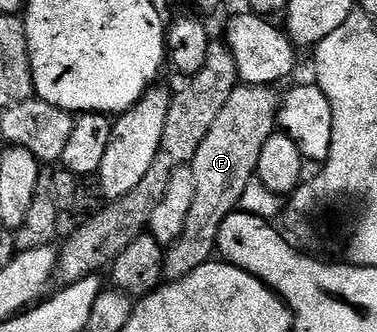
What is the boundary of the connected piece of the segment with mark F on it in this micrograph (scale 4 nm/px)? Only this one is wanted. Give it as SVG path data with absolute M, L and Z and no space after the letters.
M238 85L231 97L227 97L227 105L219 109L219 117L215 117L215 125L211 125L207 137L203 137L203 145L199 145L191 164L195 177L195 201L191 201L183 233L164 248L163 275L166 280L187 277L187 273L214 258L219 225L223 225L230 213L238 210L244 190L257 174L259 153L278 126L279 95L273 91L276 90L269 85Z

